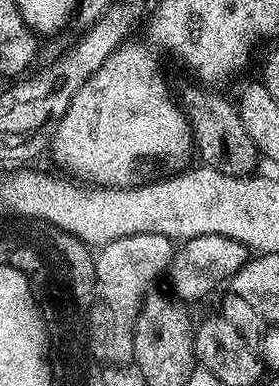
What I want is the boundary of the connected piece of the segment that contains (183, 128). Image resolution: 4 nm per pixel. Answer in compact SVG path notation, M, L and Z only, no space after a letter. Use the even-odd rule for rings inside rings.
M131 41L122 43L75 91L67 113L53 132L54 159L67 172L97 187L132 186L133 176L144 161L180 170L195 153L189 121L180 104L169 98L156 55L147 46Z

